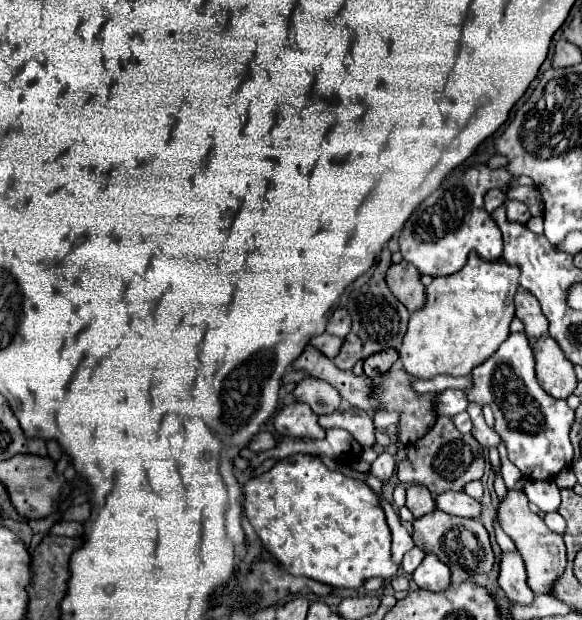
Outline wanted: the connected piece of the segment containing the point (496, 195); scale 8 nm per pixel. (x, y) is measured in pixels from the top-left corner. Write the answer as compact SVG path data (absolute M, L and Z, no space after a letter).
M488 190L486 196L484 196L484 208L486 208L488 212L492 212L492 210L496 210L500 204L504 204L504 200L506 200L506 194L504 194L502 190Z

